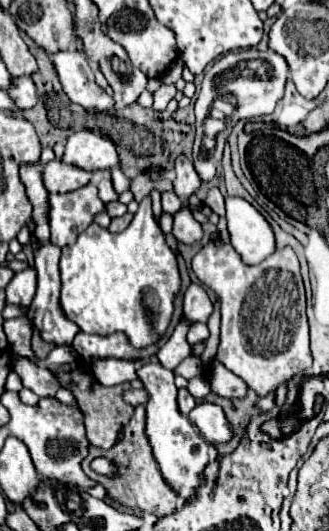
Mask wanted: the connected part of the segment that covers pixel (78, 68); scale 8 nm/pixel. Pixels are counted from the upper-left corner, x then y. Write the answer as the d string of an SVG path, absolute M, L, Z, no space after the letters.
M66 50L60 54L52 54L50 58L56 66L56 72L60 72L58 78L66 96L74 104L80 104L88 110L100 110L100 112L108 112L114 108L112 96L108 96L94 82L94 72L88 60L84 58L84 54L80 54L78 50Z

